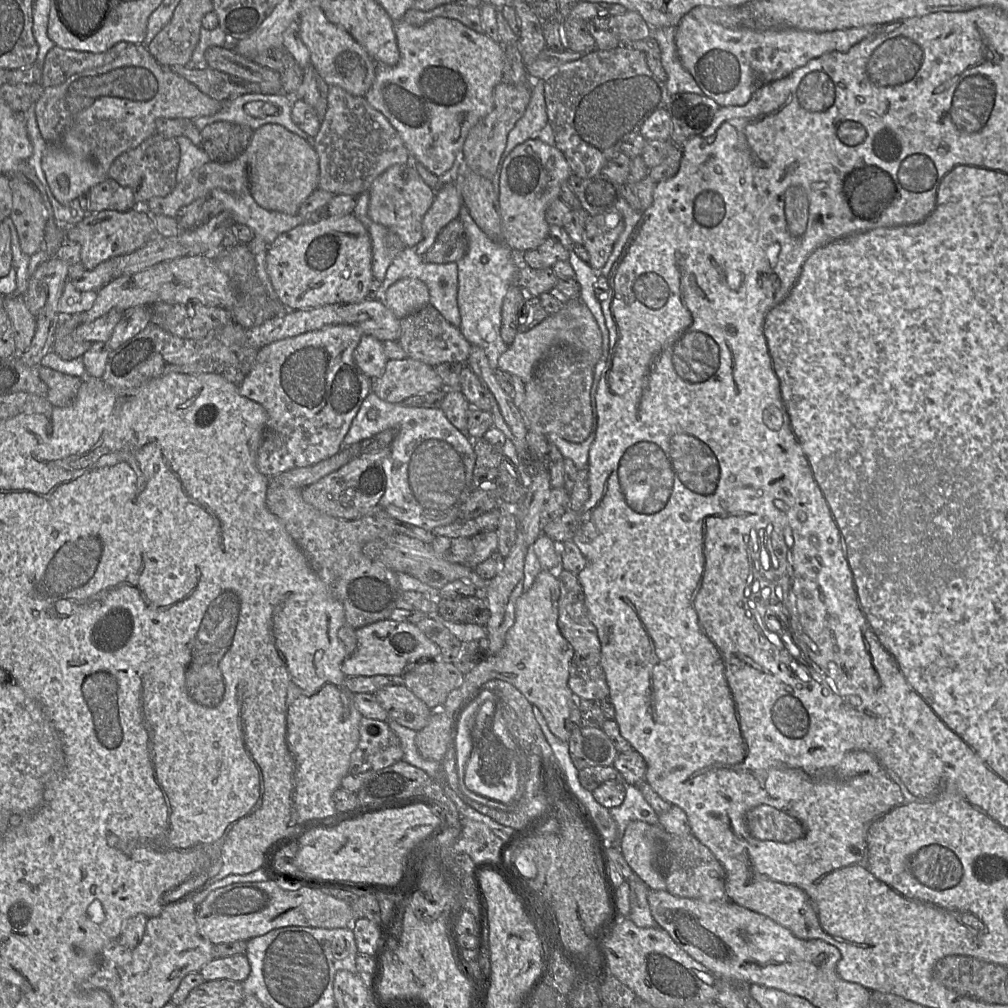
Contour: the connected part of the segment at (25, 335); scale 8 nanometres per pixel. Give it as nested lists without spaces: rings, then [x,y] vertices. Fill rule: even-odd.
[[[22,296],[5,297],[3,308],[13,326],[17,356],[30,347],[36,331],[36,319]]]

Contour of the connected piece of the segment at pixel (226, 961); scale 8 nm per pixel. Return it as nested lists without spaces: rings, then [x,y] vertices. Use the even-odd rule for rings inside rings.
[[[236,954],[212,959],[199,973],[205,981],[227,979],[242,983],[249,976],[250,970],[247,957]]]

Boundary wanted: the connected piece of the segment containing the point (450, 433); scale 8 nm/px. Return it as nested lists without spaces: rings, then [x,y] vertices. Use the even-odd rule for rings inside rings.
[[[370,391],[343,439],[343,447],[358,444],[387,429],[395,429],[397,435],[389,445],[390,454],[383,461],[386,485],[378,507],[400,522],[429,532],[456,521],[461,505],[474,490],[473,441],[453,426],[440,408],[389,403]],[[372,408],[379,412],[375,420],[367,417]]]

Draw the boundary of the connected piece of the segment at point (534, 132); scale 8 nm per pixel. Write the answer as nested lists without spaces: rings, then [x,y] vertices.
[[[532,81],[532,91],[529,104],[523,116],[509,132],[503,154],[498,162],[495,174],[491,180],[495,195],[499,201],[500,174],[506,157],[519,144],[528,139],[537,139],[540,131],[547,125],[548,116],[544,96],[544,81]]]

